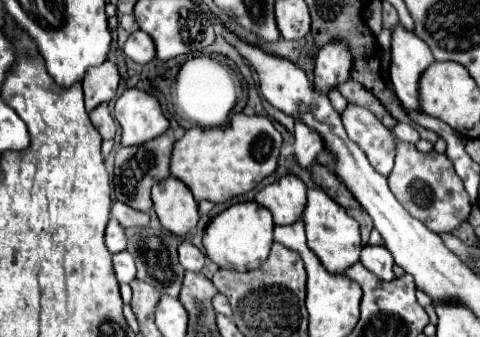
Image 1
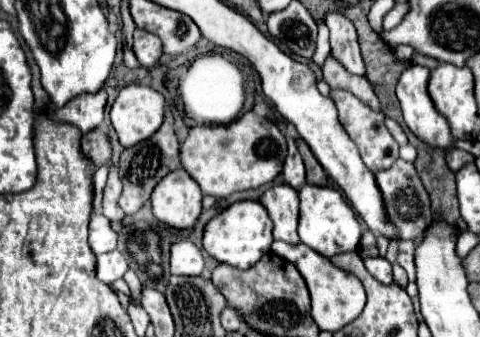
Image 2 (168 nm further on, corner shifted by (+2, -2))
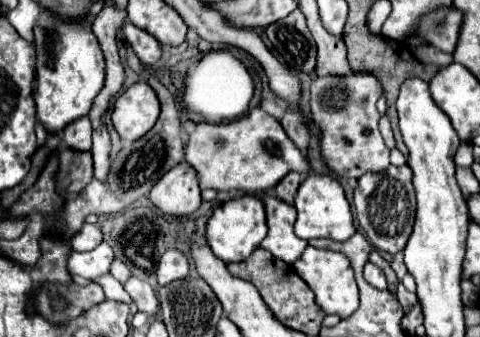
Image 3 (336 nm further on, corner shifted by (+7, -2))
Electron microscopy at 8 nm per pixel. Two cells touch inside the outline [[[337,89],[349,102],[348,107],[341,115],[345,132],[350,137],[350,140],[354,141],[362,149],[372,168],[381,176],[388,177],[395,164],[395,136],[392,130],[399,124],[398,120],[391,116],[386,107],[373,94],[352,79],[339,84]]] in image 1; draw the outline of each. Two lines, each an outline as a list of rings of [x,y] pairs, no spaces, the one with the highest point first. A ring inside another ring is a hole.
[[[349,79],[346,82],[343,82],[343,84],[339,84],[337,89],[349,104],[368,109],[368,111],[378,117],[378,120],[380,120],[386,128],[393,130],[393,128],[399,124],[398,120],[395,120],[390,112],[386,110],[386,107],[383,106],[380,101],[375,98],[373,94],[368,92],[368,90],[366,90],[361,84]]]
[[[348,103],[341,115],[345,132],[362,149],[372,168],[388,177],[395,164],[395,136],[366,108]]]

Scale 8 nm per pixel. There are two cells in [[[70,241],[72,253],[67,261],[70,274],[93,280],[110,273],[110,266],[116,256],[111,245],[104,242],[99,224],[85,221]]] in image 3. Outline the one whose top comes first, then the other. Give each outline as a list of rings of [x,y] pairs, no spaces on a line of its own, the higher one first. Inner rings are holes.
[[[85,221],[79,232],[73,235],[70,241],[72,251],[87,252],[97,248],[101,241],[104,241],[104,237],[99,224],[93,225]]]
[[[101,241],[101,244],[87,252],[72,251],[67,261],[67,269],[70,274],[82,276],[88,280],[99,278],[110,273],[110,266],[116,256],[114,256],[111,245]]]

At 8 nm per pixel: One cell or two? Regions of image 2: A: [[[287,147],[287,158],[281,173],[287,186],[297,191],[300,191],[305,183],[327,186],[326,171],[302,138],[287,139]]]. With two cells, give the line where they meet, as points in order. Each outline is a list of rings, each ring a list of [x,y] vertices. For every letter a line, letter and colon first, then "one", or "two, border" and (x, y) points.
A: two, border (295, 138), (302, 160), (307, 182)

